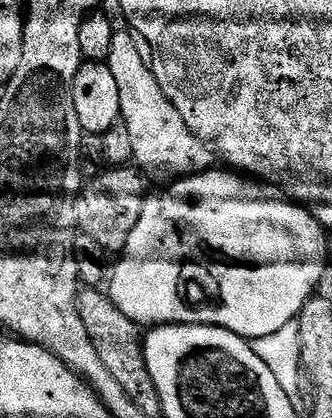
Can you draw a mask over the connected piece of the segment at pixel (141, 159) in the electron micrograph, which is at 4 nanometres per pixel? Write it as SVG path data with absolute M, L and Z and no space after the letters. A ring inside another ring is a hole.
M117 31L112 41L112 52L107 59L107 67L112 69L112 77L120 88L120 105L122 121L128 125L135 164L149 177L160 181L166 175L170 181L177 181L187 175L200 175L215 166L216 152L209 143L196 137L188 125L184 125L184 117L168 101L168 97L160 89L153 68L140 51L141 44L129 31Z

